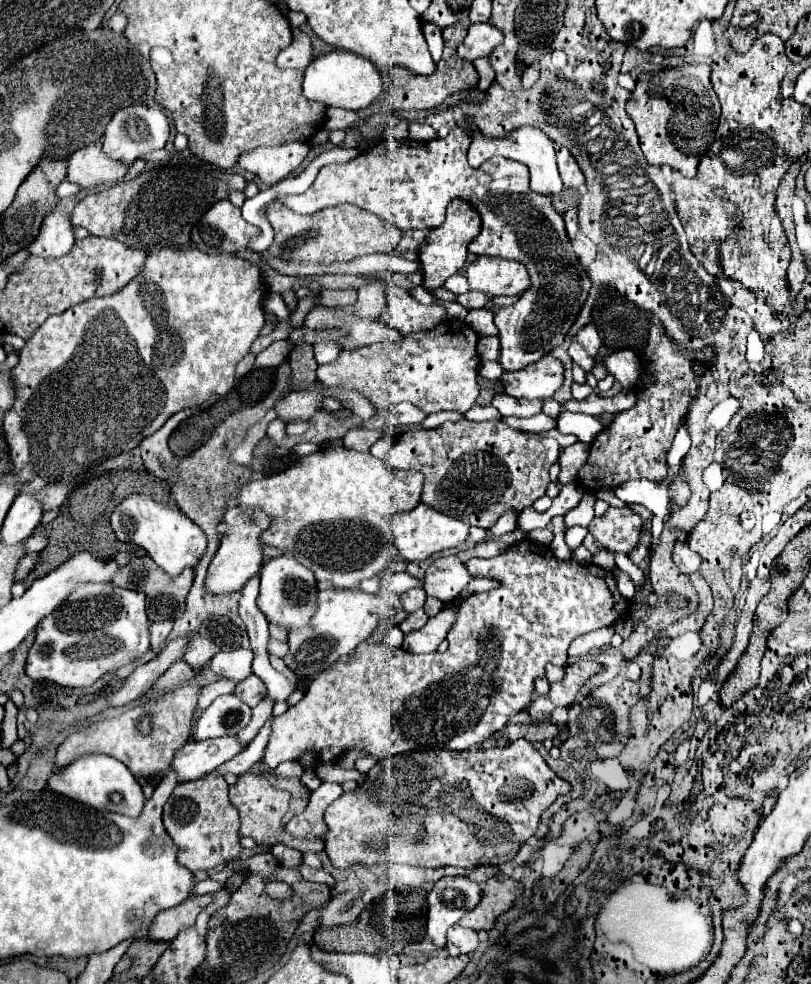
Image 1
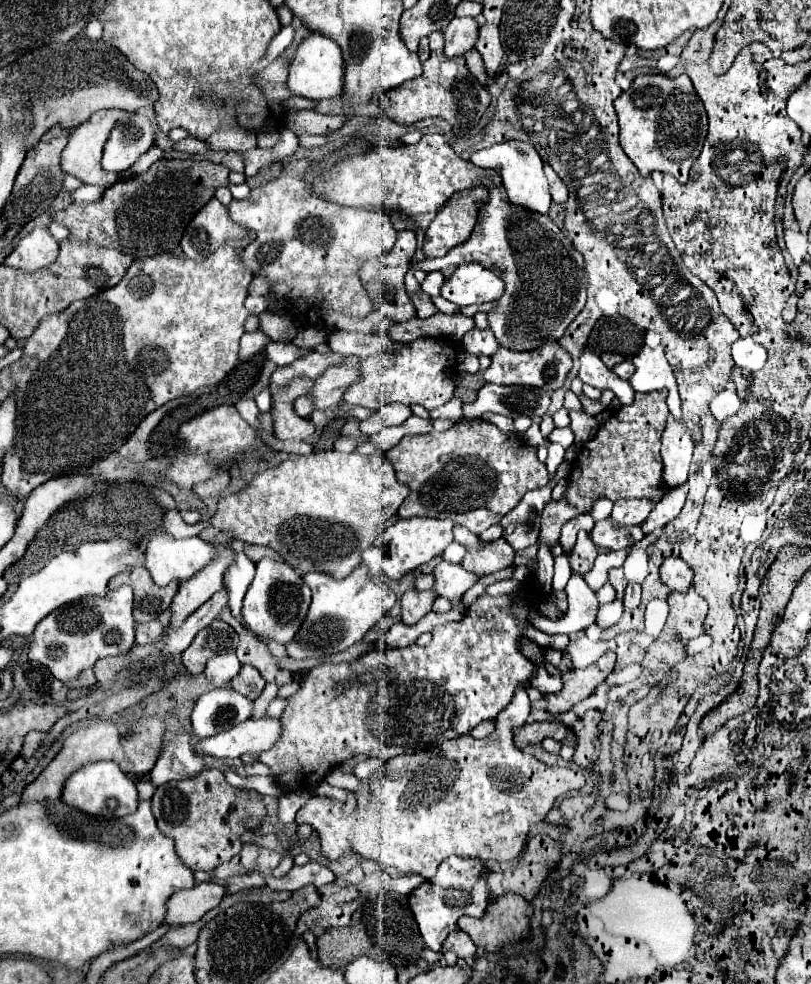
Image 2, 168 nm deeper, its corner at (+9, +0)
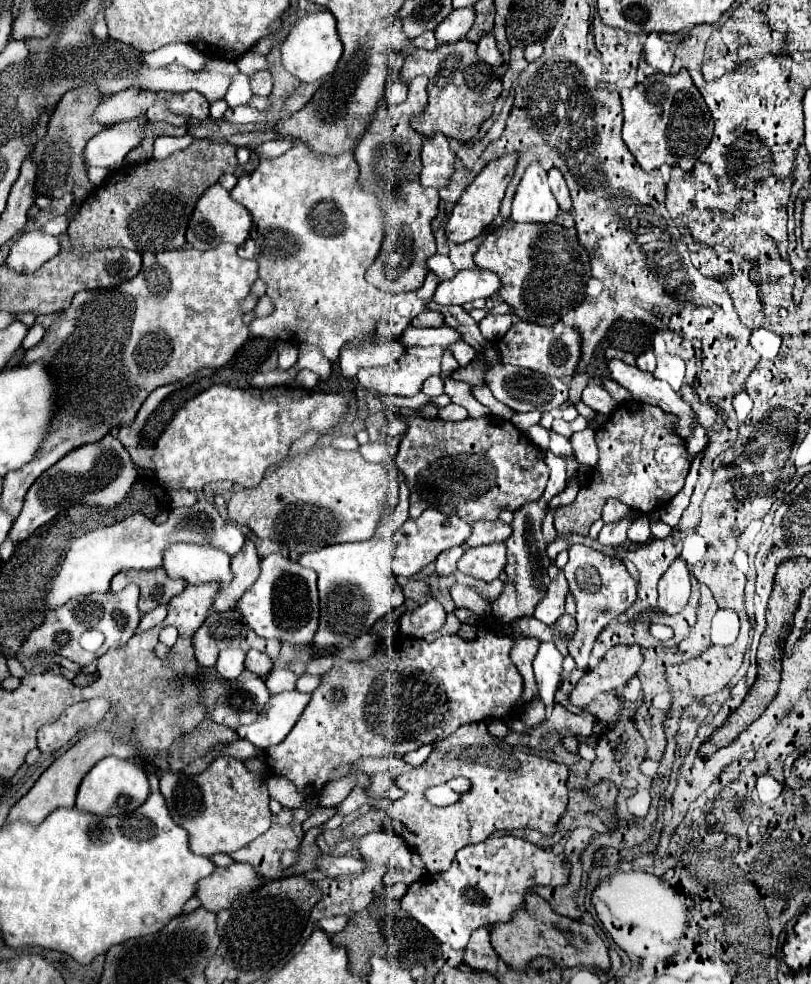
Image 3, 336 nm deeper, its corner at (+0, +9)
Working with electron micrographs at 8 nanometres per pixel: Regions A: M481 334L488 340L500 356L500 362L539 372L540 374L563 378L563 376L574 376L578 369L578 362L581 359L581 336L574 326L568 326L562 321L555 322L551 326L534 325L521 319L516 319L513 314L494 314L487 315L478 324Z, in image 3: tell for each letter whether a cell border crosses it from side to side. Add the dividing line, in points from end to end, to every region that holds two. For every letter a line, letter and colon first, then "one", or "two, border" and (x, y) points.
A: two, border (515, 318), (510, 328), (492, 345)

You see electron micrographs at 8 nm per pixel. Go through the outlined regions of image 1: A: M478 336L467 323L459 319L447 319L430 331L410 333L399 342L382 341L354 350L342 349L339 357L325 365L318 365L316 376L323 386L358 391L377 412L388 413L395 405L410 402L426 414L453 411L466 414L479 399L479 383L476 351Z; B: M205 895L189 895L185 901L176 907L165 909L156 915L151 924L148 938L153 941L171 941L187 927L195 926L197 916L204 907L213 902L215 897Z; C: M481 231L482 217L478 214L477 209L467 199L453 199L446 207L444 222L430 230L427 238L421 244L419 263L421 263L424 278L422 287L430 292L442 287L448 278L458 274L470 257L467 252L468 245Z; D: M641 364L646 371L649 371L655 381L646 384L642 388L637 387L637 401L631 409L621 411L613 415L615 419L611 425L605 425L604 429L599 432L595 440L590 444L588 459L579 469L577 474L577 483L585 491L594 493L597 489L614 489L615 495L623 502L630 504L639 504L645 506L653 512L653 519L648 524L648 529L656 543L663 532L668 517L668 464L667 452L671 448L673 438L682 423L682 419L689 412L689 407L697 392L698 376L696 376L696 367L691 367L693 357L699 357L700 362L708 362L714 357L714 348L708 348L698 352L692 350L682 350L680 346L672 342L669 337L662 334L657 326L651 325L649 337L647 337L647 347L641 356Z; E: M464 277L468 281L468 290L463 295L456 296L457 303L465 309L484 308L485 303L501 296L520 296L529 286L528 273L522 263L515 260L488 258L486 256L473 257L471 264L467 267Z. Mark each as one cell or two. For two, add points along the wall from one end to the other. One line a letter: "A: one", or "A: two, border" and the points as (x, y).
A: one
B: one
C: one
D: two, border (667, 478), (658, 482), (646, 478), (625, 480), (614, 489)
E: two, border (468, 290), (478, 290), (491, 300)

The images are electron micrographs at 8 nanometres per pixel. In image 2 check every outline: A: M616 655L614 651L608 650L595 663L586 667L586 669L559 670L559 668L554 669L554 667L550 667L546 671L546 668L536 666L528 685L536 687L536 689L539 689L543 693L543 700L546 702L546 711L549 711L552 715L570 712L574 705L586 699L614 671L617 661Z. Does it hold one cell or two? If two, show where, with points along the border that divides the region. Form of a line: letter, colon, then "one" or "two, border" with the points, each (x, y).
A: two, border (547, 673), (555, 675), (560, 680), (561, 686), (556, 691), (543, 693)

